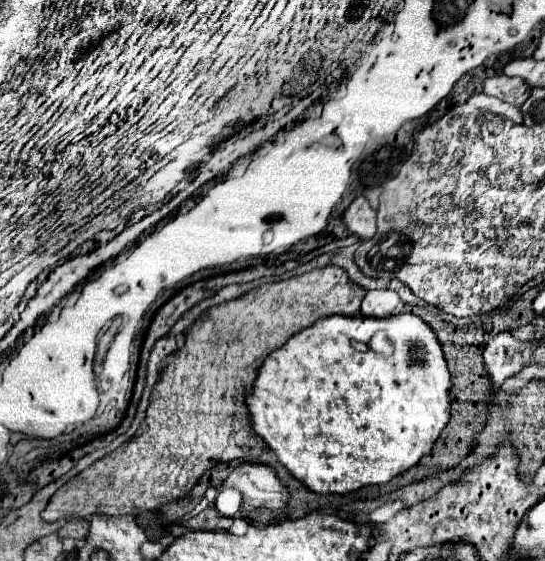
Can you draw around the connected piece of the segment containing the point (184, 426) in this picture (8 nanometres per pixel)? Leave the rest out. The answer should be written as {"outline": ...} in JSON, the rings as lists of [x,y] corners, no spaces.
{"outline":[[[325,265],[287,281],[265,283],[237,299],[211,307],[207,313],[203,313],[205,317],[201,315],[185,333],[183,347],[171,353],[167,367],[161,371],[159,381],[151,391],[151,403],[135,437],[59,487],[41,517],[45,521],[57,521],[69,515],[89,517],[95,513],[137,515],[145,509],[157,509],[161,503],[187,495],[207,469],[219,461],[231,461],[233,451],[243,447],[255,435],[247,417],[245,391],[257,377],[257,369],[265,357],[285,345],[287,339],[297,331],[311,327],[323,317],[359,313],[365,295],[367,289],[353,283],[345,269],[337,265]]]}

